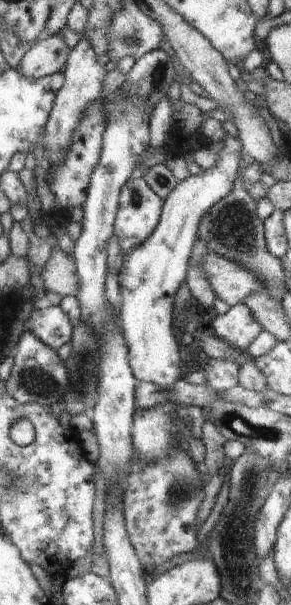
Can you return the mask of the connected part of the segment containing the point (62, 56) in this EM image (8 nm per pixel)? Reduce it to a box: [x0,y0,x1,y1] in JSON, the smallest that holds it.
[18,32,69,79]

